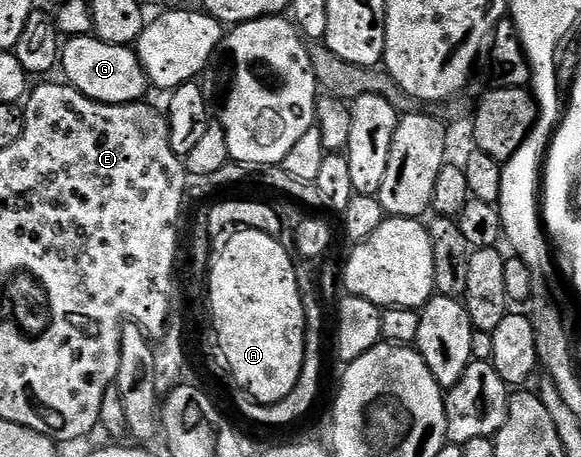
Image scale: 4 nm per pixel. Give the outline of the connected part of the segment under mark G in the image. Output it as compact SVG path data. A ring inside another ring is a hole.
M92 34L70 36L60 45L59 72L65 75L62 76L64 83L104 104L136 104L146 99L145 91L151 88L149 77L132 47L108 44Z

